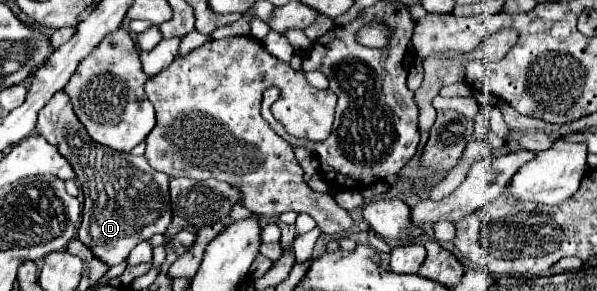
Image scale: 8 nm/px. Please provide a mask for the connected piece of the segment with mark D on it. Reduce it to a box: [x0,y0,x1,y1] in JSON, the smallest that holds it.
[37,91,171,267]

